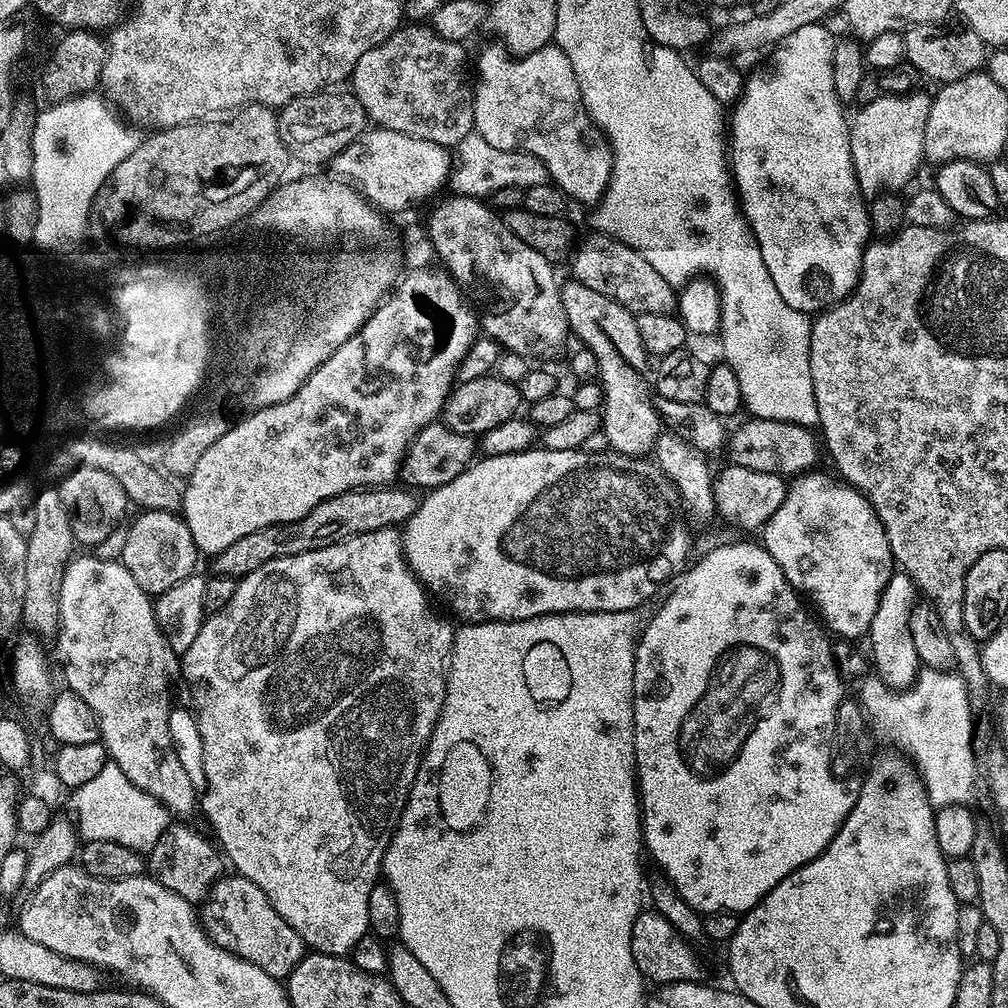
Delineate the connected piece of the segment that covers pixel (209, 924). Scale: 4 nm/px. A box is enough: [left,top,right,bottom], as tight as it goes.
[198,874,306,981]

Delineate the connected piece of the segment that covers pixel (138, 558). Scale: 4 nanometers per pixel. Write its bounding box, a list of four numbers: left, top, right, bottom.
[120,511,197,598]

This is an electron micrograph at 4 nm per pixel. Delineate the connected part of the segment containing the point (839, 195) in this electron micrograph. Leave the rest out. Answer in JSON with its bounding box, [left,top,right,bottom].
[730,23,870,314]

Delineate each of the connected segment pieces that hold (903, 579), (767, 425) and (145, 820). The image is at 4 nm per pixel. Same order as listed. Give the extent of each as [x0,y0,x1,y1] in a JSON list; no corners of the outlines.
[[866,570,922,690],[726,418,822,478],[75,763,170,852]]

